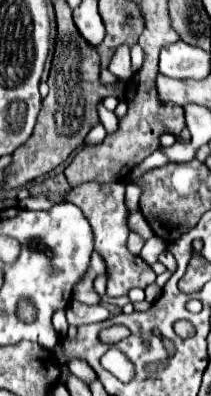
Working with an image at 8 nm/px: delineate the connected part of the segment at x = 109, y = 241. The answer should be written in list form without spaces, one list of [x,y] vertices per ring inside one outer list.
[[[84,183],[78,185],[66,193],[60,195],[62,201],[70,201],[76,207],[82,209],[84,217],[92,225],[94,233],[94,249],[102,255],[106,261],[106,271],[108,271],[108,287],[106,295],[110,297],[122,297],[128,295],[132,287],[146,289],[150,283],[156,281],[156,273],[140,261],[140,257],[132,255],[126,249],[126,237],[128,237],[128,209],[124,205],[124,183],[116,185],[96,185],[96,183]]]

